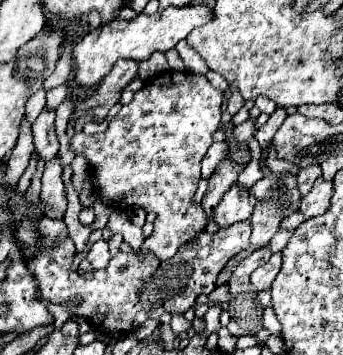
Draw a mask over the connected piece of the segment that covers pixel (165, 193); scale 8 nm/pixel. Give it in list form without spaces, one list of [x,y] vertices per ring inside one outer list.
[[[169,71],[167,75],[159,75],[147,81],[143,89],[133,95],[131,103],[123,105],[121,111],[111,119],[105,133],[85,135],[83,131],[79,131],[73,135],[71,149],[77,155],[81,153],[87,157],[91,169],[95,171],[97,189],[103,197],[107,197],[121,209],[137,205],[145,211],[157,213],[153,233],[143,241],[141,253],[151,251],[159,261],[167,261],[183,243],[195,239],[195,235],[205,231],[207,217],[203,215],[203,209],[199,205],[193,205],[193,195],[199,183],[201,159],[213,143],[213,133],[217,129],[215,125],[219,125],[221,121],[221,103],[223,91],[215,89],[205,75],[193,75],[189,71]]]

